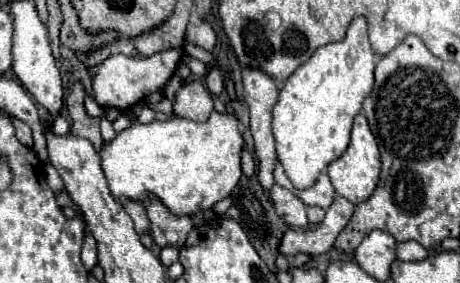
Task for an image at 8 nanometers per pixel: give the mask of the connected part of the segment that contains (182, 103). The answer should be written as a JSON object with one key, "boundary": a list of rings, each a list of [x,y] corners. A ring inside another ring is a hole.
{"boundary":[[[186,82],[176,92],[176,98],[172,102],[172,112],[180,118],[188,118],[194,122],[208,120],[210,112],[214,110],[212,96],[200,82]]]}

